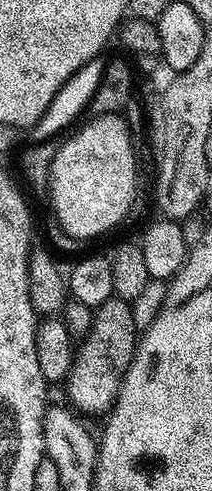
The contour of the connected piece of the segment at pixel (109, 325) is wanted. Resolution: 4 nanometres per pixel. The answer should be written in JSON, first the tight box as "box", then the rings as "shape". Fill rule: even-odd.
{"box":[66,298,138,414],"shape":[[[113,298],[106,301],[101,308],[95,309],[88,335],[79,341],[72,357],[72,369],[68,371],[66,381],[67,403],[80,414],[107,413],[115,404],[126,370],[136,357],[137,343],[138,331],[129,301]]]}

